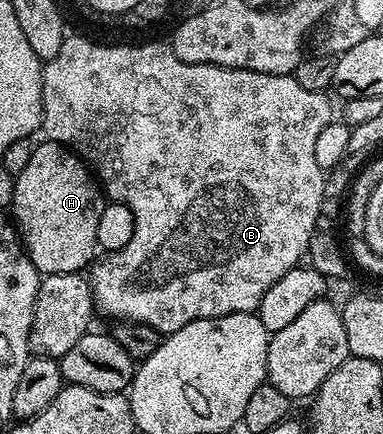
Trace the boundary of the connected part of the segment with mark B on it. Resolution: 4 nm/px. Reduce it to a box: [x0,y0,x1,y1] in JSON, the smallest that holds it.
[41,37,335,336]

